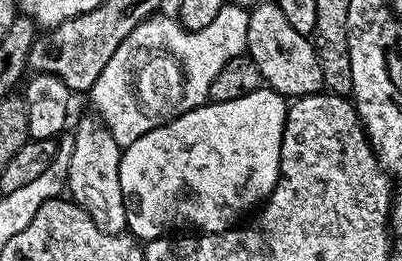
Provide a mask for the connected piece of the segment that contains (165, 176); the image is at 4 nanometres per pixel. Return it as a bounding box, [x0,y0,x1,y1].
[120,85,287,241]

